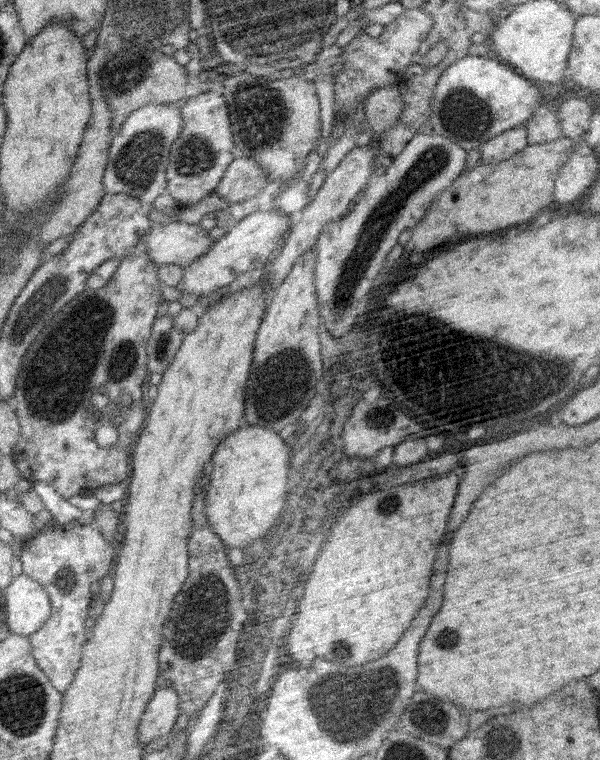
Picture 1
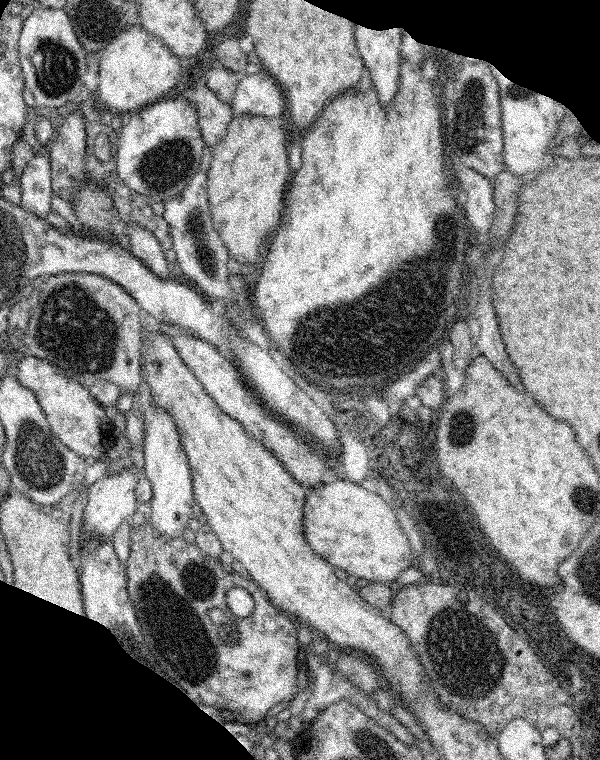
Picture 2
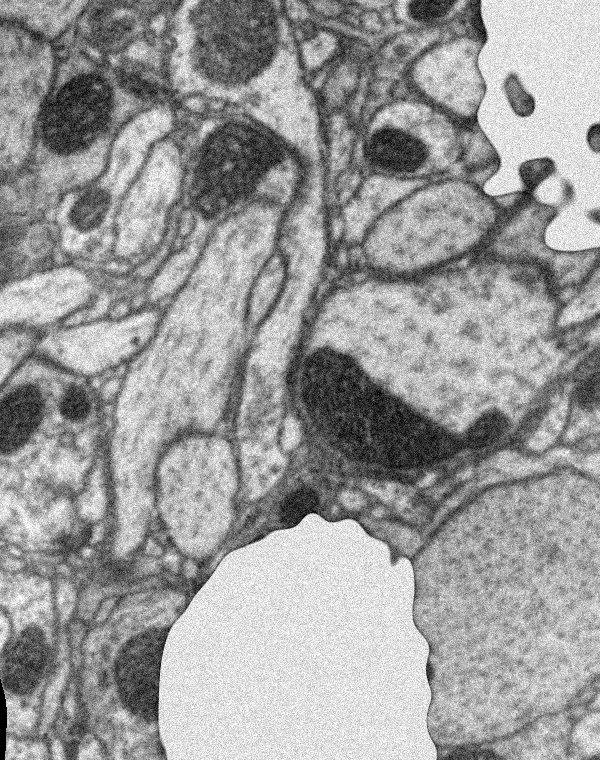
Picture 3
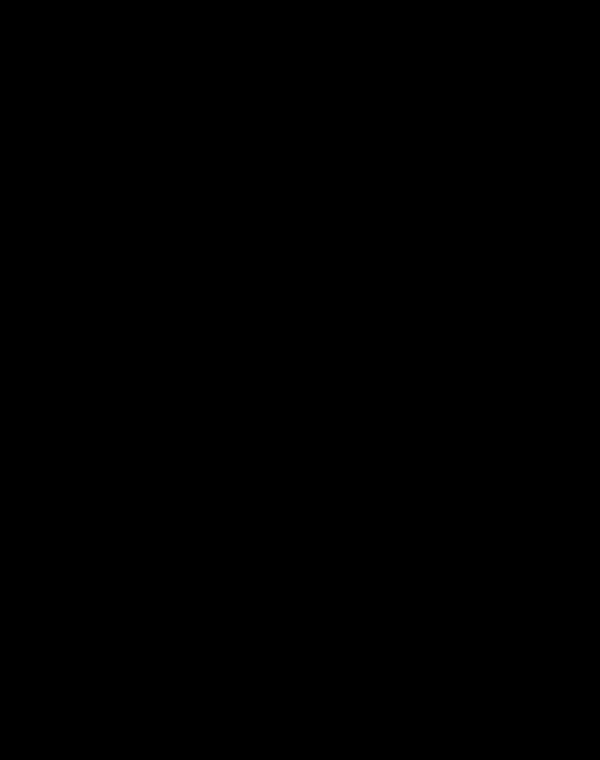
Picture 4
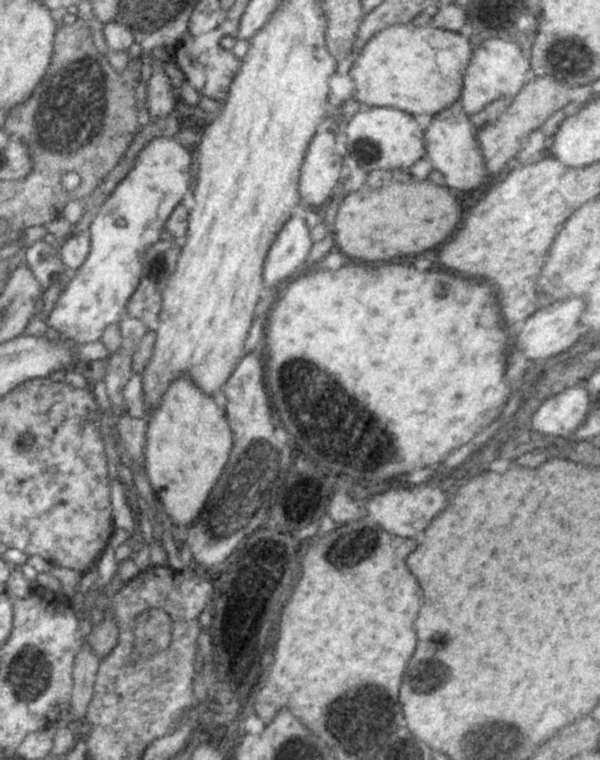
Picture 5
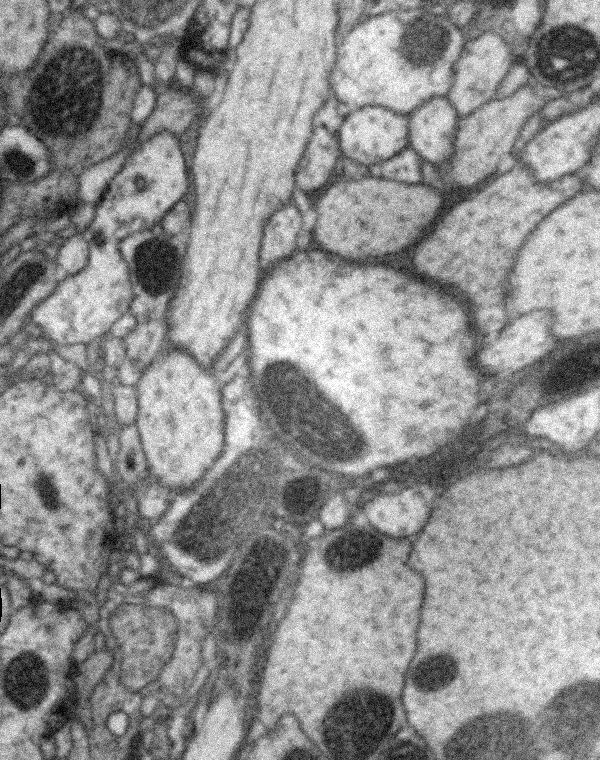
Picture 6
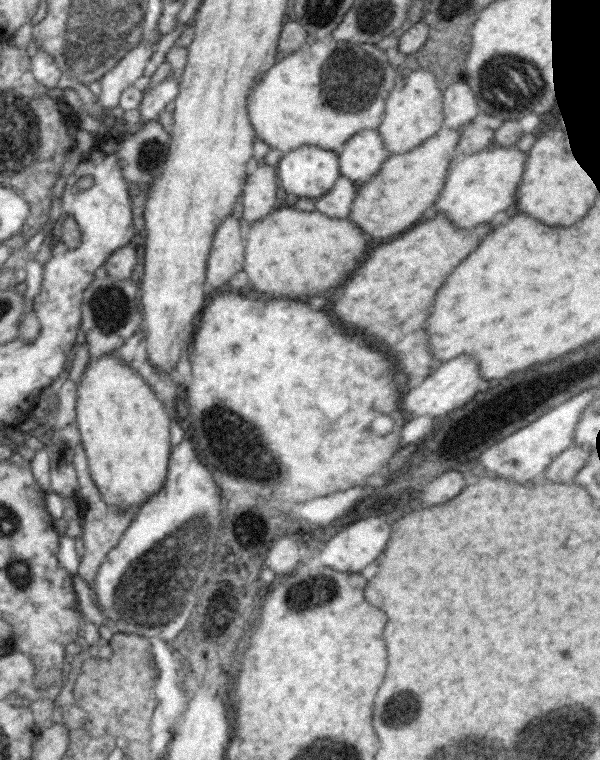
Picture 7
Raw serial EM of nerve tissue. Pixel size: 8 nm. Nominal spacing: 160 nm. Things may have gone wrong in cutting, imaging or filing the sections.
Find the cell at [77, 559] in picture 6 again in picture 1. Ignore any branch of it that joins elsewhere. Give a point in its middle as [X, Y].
[99, 339]

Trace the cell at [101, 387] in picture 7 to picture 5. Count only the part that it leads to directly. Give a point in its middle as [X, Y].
[188, 439]

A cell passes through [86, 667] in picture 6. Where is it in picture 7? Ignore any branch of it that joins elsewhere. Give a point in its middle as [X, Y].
[50, 747]

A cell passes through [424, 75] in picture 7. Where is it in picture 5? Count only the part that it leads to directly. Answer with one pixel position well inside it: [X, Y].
[499, 70]

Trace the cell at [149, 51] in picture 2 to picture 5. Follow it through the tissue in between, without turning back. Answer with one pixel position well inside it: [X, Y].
[418, 69]

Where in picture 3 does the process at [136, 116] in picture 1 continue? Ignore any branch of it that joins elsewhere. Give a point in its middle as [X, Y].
[86, 217]

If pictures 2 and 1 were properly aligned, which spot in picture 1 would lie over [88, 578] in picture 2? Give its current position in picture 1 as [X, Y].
[64, 265]

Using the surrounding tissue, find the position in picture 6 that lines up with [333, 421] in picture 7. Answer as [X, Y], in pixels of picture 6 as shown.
[378, 382]

